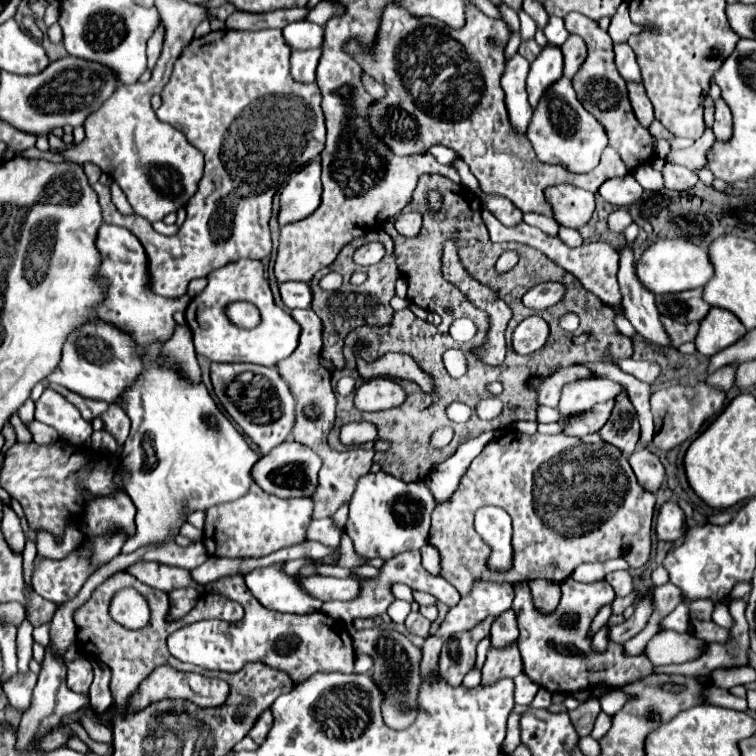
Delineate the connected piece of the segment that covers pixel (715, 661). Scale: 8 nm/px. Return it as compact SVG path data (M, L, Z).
M746 596L740 600L730 602L730 614L734 618L732 644L710 644L708 652L700 658L684 664L670 664L670 666L654 667L654 674L686 674L686 676L706 676L716 668L730 668L732 666L746 666L746 650L750 646L748 636L748 622L746 622Z

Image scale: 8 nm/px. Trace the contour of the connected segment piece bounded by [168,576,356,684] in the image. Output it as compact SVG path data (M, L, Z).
M242 576L220 578L206 586L208 592L224 594L230 600L236 600L244 606L244 618L240 622L228 624L218 619L201 620L196 624L184 626L168 636L170 654L182 662L202 666L206 670L224 670L236 672L248 662L262 662L276 670L288 672L288 676L300 684L316 672L344 672L354 670L354 648L352 640L344 628L330 616L316 614L282 614L276 610L264 608L246 588Z

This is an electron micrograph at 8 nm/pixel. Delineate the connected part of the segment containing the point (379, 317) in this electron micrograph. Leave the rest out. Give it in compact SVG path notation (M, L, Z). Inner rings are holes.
M378 230L378 232L368 232L368 236L362 236L362 238L356 238L352 244L344 246L340 256L334 260L334 264L328 266L328 270L334 270L338 274L344 276L344 282L342 282L342 288L338 292L326 292L322 288L316 286L316 278L312 280L312 290L314 290L314 300L312 300L312 310L320 316L322 324L324 324L324 332L322 332L322 338L324 338L324 346L322 346L322 356L328 358L338 370L344 368L344 356L342 356L342 346L344 346L344 338L348 334L348 330L352 328L358 328L362 324L376 324L376 326L384 326L392 320L392 306L390 306L390 300L394 296L394 286L396 286L396 280L400 276L398 272L398 266L396 266L396 256L394 256L394 242L392 238L384 232L384 230ZM366 238L382 238L382 244L386 244L386 256L382 258L382 262L374 264L374 266L368 266L368 268L362 268L362 266L356 266L354 260L352 260L352 254L354 250L360 246L360 244L366 244ZM356 270L364 270L368 274L368 280L362 284L362 286L352 286L350 284L350 276L352 272Z

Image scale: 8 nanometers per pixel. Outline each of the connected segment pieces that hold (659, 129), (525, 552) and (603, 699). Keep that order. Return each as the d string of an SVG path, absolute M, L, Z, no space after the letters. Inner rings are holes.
M657 120L652 122L648 130L652 136L658 138L657 140L666 140L667 142L670 142L675 138L675 136L668 132L668 130L666 130Z
M622 392L616 398L616 406L606 426L602 426L598 434L574 438L566 434L528 436L520 432L509 432L494 439L480 452L478 458L474 458L468 472L462 476L462 484L456 488L452 498L436 506L428 538L428 544L440 552L440 576L446 578L460 592L460 596L466 596L476 580L520 584L542 578L560 584L584 562L604 562L610 558L624 558L632 568L640 568L648 562L652 548L652 516L654 516L656 496L640 488L628 464L628 458L624 456L624 454L630 456L636 450L640 438L638 416L626 392ZM482 506L500 506L512 518L514 566L510 572L500 574L488 570L486 566L490 546L474 530L474 512ZM624 546L628 546L630 550L624 552Z
M610 692L608 696L600 696L600 704L602 704L602 710L606 712L606 714L616 714L618 710L620 710L620 706L624 706L626 704L626 694L622 694L622 692Z

